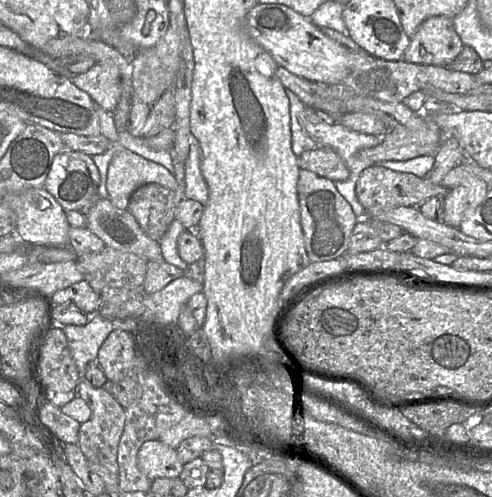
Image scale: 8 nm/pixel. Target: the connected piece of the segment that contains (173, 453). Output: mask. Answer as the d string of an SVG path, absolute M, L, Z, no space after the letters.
M151 440L142 444L137 455L137 465L151 481L156 478L179 478L183 470L176 448L159 440Z

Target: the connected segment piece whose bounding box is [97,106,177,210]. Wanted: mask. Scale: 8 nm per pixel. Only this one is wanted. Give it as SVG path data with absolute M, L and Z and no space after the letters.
M97 106L97 114L100 121L101 135L106 137L106 139L109 139L111 146L113 147L113 157L108 167L106 180L108 199L113 206L121 210L128 209L131 195L136 189L145 184L158 184L169 192L174 191L177 188L177 182L174 175L167 169L124 149L118 142L118 131L114 124L113 112L106 111L102 107Z

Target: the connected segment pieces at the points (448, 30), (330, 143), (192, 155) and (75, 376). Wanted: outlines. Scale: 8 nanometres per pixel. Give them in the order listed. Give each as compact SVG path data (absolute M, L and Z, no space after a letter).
M431 16L410 38L403 59L411 64L447 66L460 54L463 44L453 25L453 18Z
M285 90L289 100L289 112L290 112L290 127L291 127L291 146L293 153L299 157L304 151L310 149L317 149L323 147L330 147L334 150L343 160L349 170L349 177L345 181L335 182L335 187L341 196L349 203L351 209L358 221L369 221L366 215L365 209L359 203L356 197L356 183L360 174L364 169L371 166L370 163L364 163L359 159L358 153L362 149L371 148L378 145L381 142L382 136L376 136L371 134L363 134L348 129L340 123L333 125L310 123L306 118L307 107L299 100L299 98L290 90Z
M190 132L190 144L185 162L184 198L199 202L203 207L209 198L208 186L200 167L200 147Z
M59 327L52 328L41 343L39 371L47 389L76 391L81 374L71 354L67 337Z

